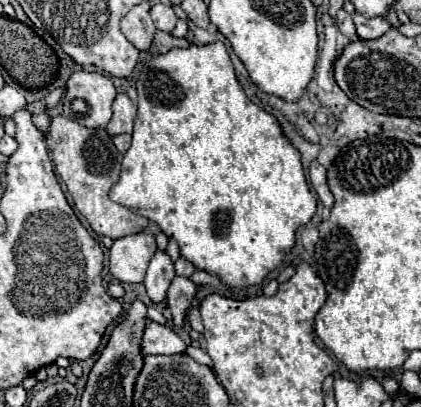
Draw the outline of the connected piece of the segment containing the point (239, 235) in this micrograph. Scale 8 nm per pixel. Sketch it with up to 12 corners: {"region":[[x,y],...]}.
{"region":[[222,41],[142,65],[110,199],[250,287],[316,213]]}

